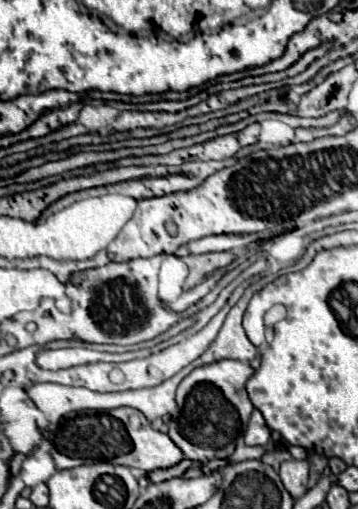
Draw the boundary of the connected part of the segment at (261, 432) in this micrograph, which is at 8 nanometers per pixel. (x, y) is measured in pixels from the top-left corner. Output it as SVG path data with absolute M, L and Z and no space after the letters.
M252 410L250 422L248 422L248 428L244 434L244 442L248 446L260 446L260 444L266 444L268 440L270 440L270 430L268 430L260 410Z

